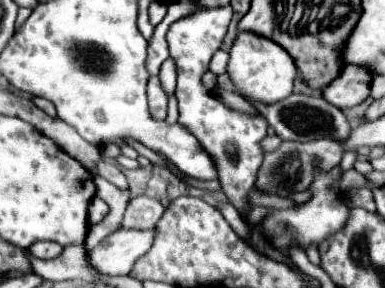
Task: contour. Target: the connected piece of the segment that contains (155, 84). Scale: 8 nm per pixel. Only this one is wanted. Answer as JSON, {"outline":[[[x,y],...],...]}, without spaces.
{"outline":[[[150,76],[150,80],[148,80],[148,102],[150,102],[152,116],[158,120],[164,120],[166,110],[168,110],[168,96],[160,86],[158,76]]]}

